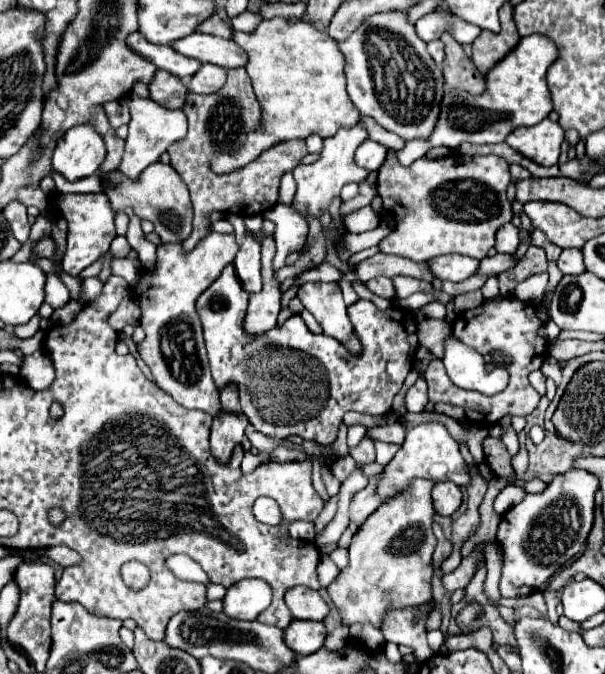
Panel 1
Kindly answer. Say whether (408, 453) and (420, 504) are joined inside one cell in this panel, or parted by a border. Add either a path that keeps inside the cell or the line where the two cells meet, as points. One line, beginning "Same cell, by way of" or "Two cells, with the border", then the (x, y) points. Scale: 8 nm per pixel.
Two cells, with the border (382, 503), (392, 500), (394, 497), (399, 496), (400, 493), (407, 491), (411, 488), (412, 481), (419, 478), (433, 481), (435, 484)

